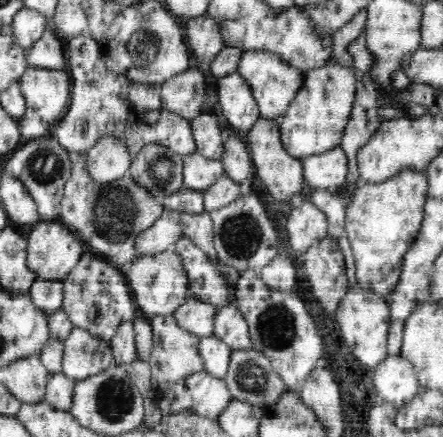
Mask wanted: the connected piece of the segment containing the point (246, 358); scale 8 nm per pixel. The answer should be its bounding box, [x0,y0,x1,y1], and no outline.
[225,349,286,407]

